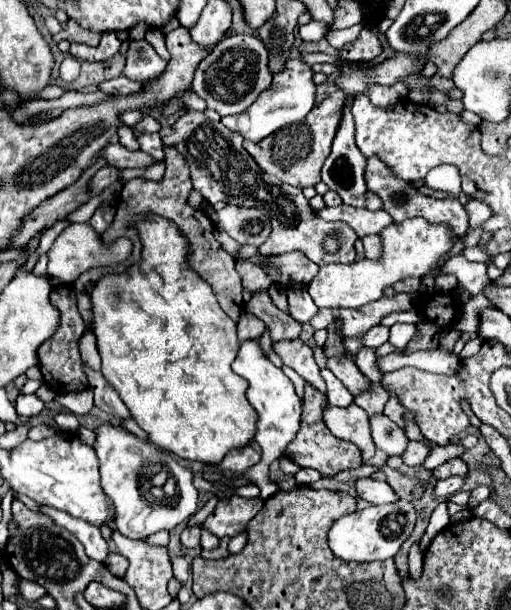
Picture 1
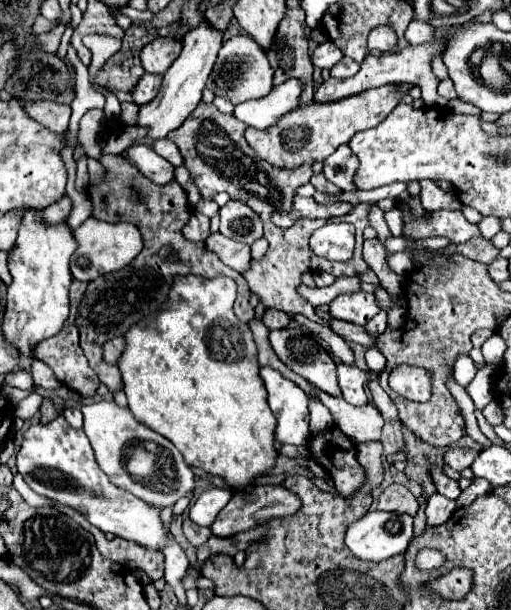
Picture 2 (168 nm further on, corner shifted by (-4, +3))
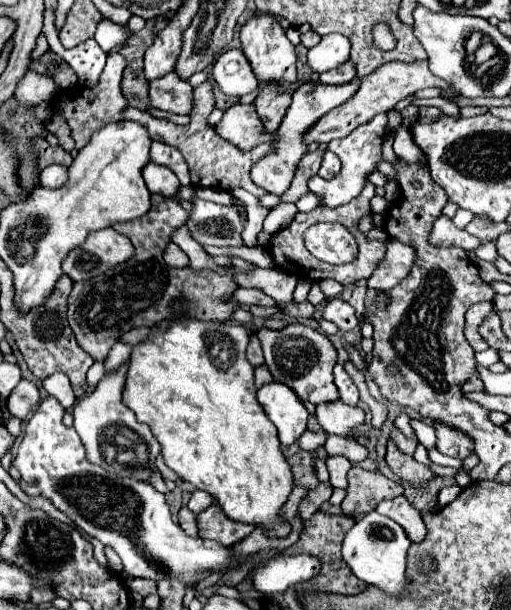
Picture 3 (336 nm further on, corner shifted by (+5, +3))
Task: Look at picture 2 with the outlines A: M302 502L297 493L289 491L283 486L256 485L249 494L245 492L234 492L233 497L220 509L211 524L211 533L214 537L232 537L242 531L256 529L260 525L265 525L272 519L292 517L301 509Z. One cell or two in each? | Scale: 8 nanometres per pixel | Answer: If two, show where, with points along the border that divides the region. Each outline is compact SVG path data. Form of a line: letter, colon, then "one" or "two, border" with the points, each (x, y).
A: one

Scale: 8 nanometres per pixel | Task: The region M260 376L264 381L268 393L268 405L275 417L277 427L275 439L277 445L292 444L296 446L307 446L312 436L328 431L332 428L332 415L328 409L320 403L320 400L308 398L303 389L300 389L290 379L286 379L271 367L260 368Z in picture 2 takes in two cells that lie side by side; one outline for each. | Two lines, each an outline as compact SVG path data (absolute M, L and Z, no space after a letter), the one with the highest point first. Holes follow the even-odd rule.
M271 367L260 368L268 393L268 405L275 417L277 445L307 446L310 433L309 400L303 389Z
M310 398L308 404L310 412L310 433L312 436L328 431L332 428L332 415L328 409L320 403L320 400Z

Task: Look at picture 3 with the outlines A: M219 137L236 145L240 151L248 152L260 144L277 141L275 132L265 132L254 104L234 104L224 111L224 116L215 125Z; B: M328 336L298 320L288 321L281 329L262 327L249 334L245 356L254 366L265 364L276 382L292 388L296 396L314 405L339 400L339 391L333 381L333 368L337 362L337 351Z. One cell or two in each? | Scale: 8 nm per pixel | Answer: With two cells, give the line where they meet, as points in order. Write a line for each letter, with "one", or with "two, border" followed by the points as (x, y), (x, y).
A: one
B: two, border (256, 334), (261, 349), (265, 363)

